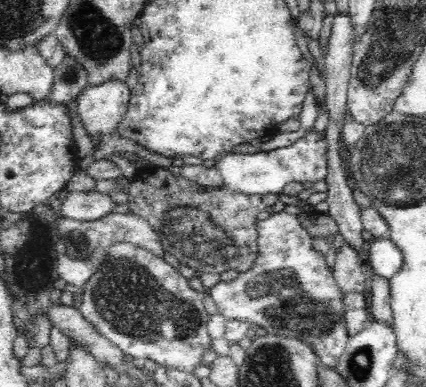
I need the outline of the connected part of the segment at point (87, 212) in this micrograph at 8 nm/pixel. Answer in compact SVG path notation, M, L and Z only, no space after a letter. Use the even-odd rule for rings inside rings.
M72 191L62 201L61 215L77 221L93 221L115 209L116 203L108 193Z

